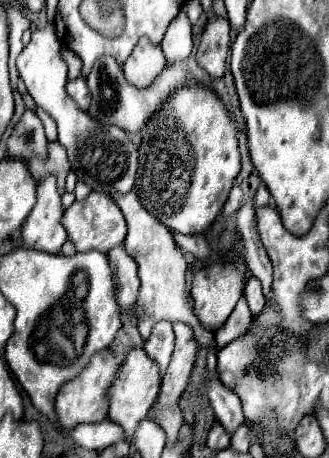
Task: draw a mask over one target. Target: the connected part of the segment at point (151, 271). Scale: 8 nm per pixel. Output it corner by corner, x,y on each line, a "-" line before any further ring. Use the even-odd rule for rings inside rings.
128,192
124,196
114,194
112,198
120,206
124,218
126,218
126,224
128,224
128,234
126,234
126,240
124,240
124,248
138,264
140,292
138,292
134,316
136,316
136,322
138,322
140,336
148,338
152,326
160,320
184,322
192,328
194,340
198,344
202,344
206,348
216,348
214,346
214,332
206,330
192,312
190,298
186,294
186,260
184,260
182,252
178,250
178,246
174,244
172,232
142,208
136,192

